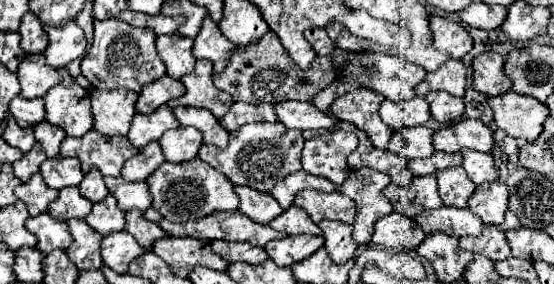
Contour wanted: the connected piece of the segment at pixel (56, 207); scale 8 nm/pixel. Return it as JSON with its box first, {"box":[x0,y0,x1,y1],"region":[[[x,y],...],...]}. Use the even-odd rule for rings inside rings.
{"box":[49,187,93,221],"region":[[[65,187],[59,191],[59,197],[55,201],[49,203],[49,211],[51,215],[55,215],[55,219],[59,221],[69,221],[69,219],[83,219],[89,215],[93,203],[89,199],[85,199],[77,187]]]}

